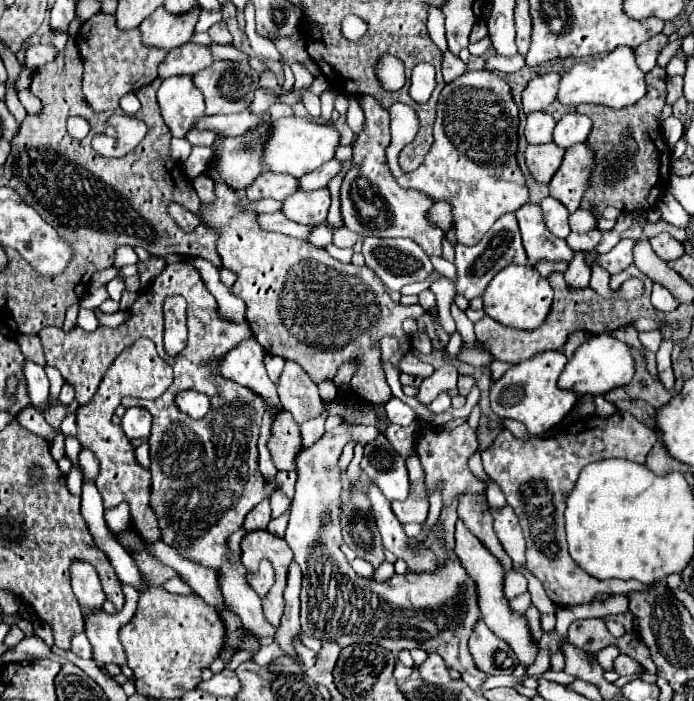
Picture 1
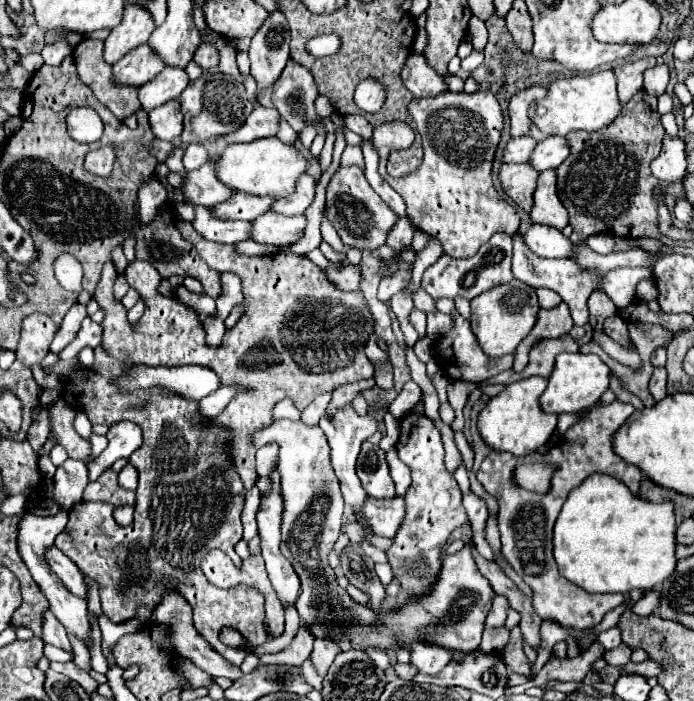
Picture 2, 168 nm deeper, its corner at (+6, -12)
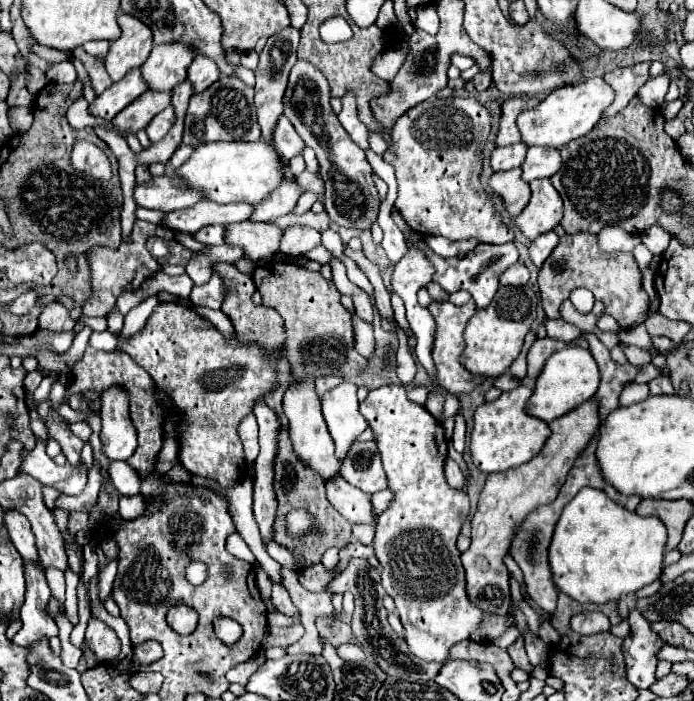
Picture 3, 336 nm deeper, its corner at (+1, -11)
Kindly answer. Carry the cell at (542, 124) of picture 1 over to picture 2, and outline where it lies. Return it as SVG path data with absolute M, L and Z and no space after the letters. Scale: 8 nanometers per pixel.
M520 136L516 140L510 140L504 148L502 154L502 162L504 164L522 164L528 160L528 156L532 154L532 148L536 146L536 142L528 136Z

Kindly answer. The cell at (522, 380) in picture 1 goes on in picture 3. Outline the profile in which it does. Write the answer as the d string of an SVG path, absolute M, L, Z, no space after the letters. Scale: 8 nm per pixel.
M519 385L507 393L501 393L499 399L483 403L475 409L475 423L471 433L471 457L473 463L483 473L507 471L511 467L531 461L541 447L547 443L549 425L543 419L537 419L525 411L529 397L533 395L533 385Z

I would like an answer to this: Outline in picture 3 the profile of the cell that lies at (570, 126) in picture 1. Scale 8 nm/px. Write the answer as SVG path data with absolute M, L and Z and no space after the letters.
M529 147L523 169L523 179L529 183L533 179L551 177L561 167L561 153L555 147Z

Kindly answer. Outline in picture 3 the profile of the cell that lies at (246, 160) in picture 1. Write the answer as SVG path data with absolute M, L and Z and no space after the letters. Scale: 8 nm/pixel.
M173 175L153 177L151 181L137 185L133 197L137 205L159 211L193 207L193 203L199 203L203 199L203 195L197 195L197 191L189 191L189 187L177 187L177 179L173 179Z

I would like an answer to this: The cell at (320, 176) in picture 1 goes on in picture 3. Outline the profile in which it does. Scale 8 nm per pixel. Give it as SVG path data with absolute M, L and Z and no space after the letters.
M297 181L281 183L281 187L275 189L269 199L255 205L251 221L273 221L287 213L293 213L301 195L303 195L303 187Z

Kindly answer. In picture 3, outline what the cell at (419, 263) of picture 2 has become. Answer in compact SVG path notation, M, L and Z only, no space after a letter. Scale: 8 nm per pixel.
M431 235L425 239L425 243L429 247L433 247L435 253L441 253L441 257L453 257L453 255L459 255L459 253L467 253L469 249L473 249L479 241L475 239L467 239L467 241L451 241L447 237L441 237L441 235Z

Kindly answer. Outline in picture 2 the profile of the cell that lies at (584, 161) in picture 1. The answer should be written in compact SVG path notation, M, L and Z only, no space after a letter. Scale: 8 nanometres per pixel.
M548 170L538 176L530 220L532 224L546 224L558 230L568 224L568 212L556 196L556 170Z

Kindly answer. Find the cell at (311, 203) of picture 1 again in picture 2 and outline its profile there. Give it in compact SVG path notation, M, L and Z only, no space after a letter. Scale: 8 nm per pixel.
M266 212L252 222L250 240L272 246L288 246L296 244L306 228L304 216L276 216L274 212Z

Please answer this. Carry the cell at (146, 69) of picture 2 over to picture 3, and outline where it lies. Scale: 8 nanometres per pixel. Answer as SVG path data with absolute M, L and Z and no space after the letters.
M141 69L129 71L121 83L113 83L109 89L105 89L93 105L89 105L89 111L93 115L113 119L123 107L127 107L131 101L135 101L143 91L145 91L145 79L141 79Z

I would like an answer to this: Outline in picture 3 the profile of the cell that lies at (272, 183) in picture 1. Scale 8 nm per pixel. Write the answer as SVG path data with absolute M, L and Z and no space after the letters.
M205 199L189 209L167 213L163 227L169 227L173 231L193 233L207 225L229 225L229 223L245 221L245 219L249 219L251 213L253 213L253 205L249 205L249 203L219 205L219 203Z

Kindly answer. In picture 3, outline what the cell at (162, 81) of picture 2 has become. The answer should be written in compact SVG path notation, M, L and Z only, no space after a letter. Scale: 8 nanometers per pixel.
M145 91L139 95L117 119L113 119L113 125L119 127L123 133L133 131L137 133L141 127L147 127L147 123L161 113L165 107L169 107L169 95L171 91Z

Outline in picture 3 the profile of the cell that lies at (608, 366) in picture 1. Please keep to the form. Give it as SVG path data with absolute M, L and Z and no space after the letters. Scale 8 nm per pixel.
M565 347L547 359L541 375L535 381L535 391L527 403L527 413L551 423L553 419L573 411L581 403L591 399L599 387L599 381L601 375L593 355L589 355L589 351L581 347Z

